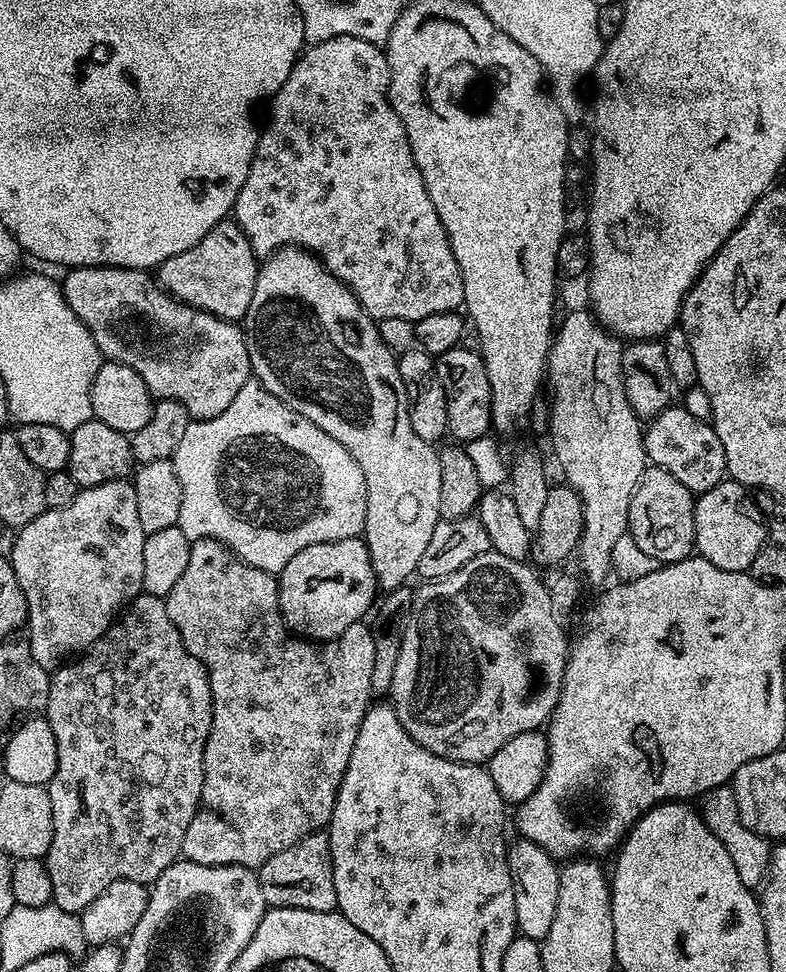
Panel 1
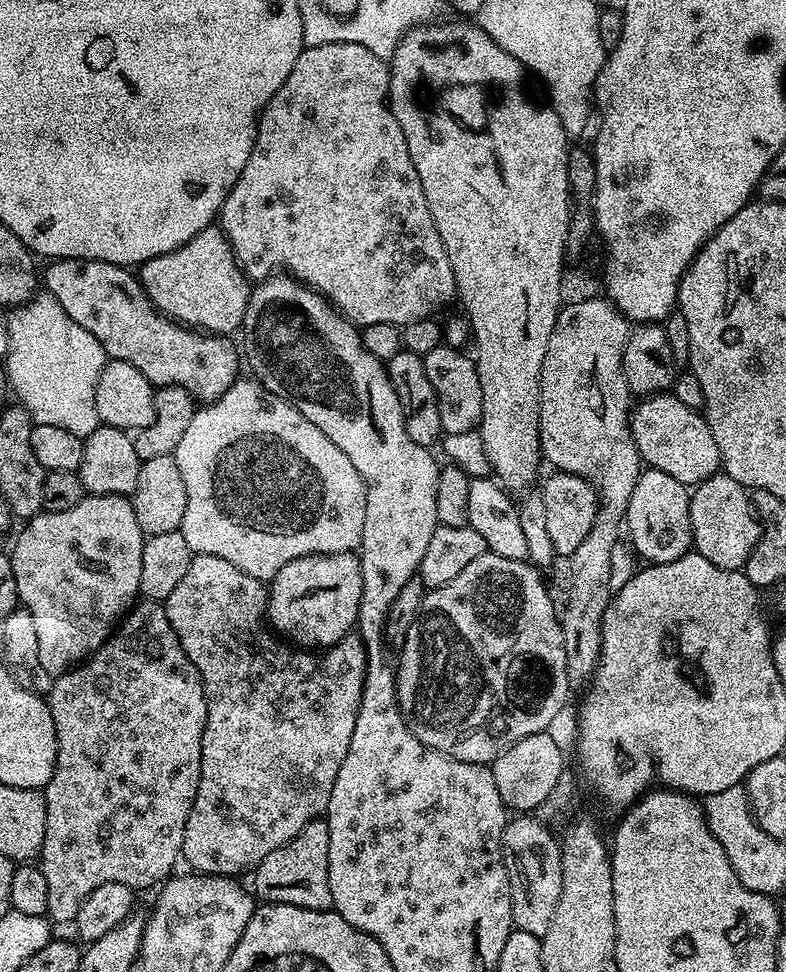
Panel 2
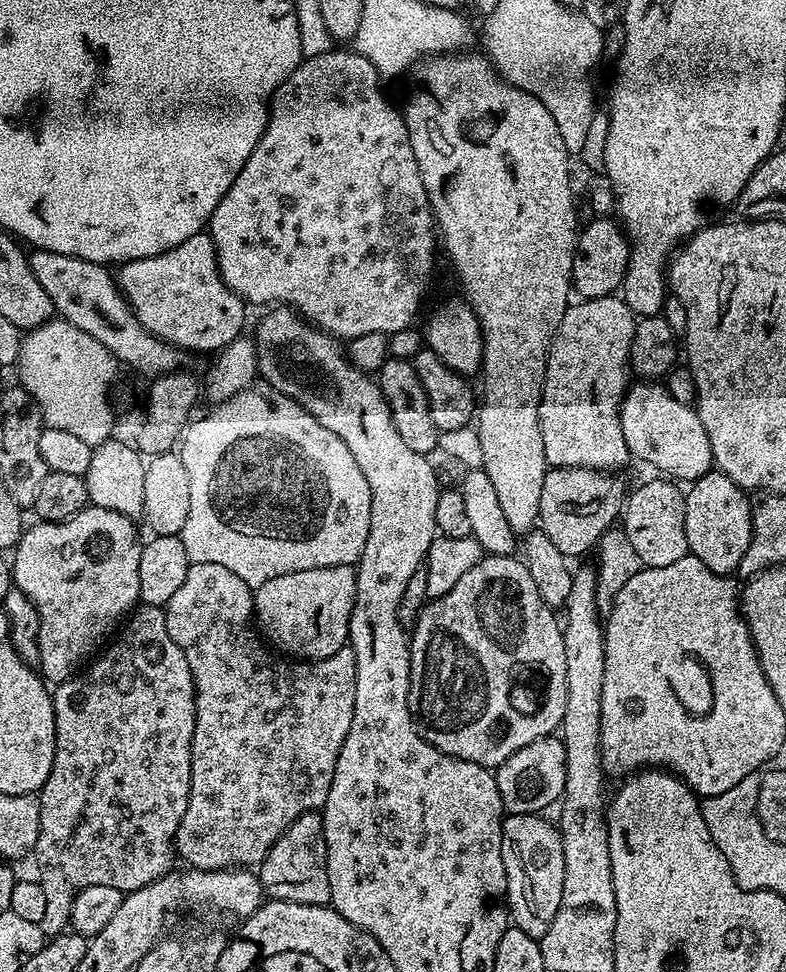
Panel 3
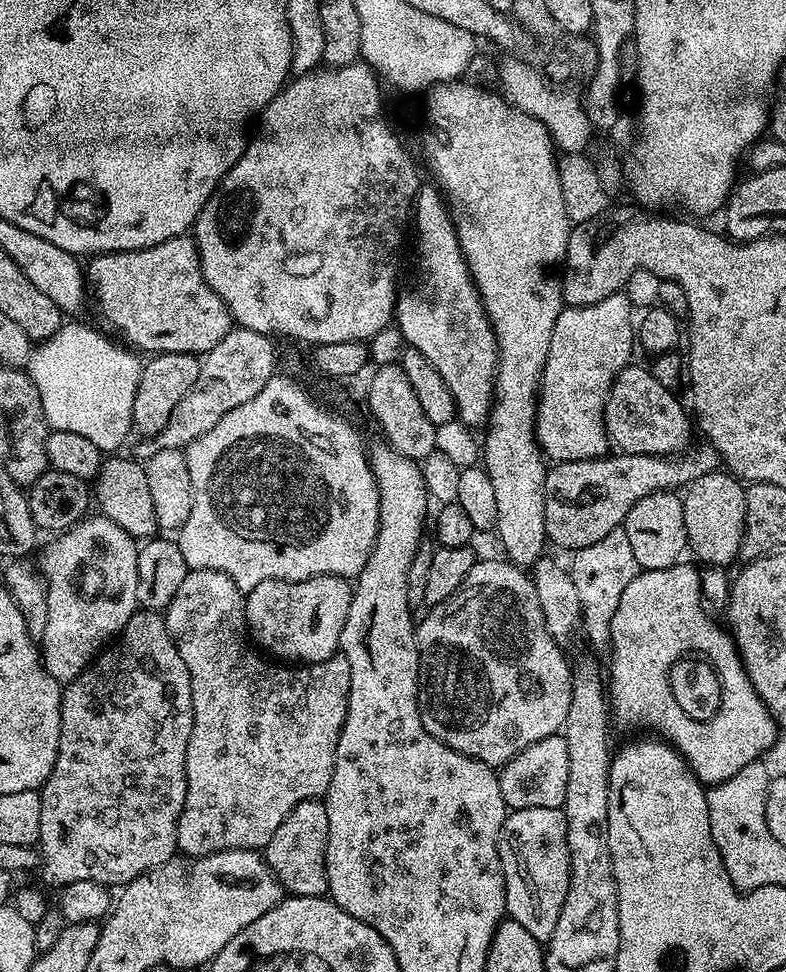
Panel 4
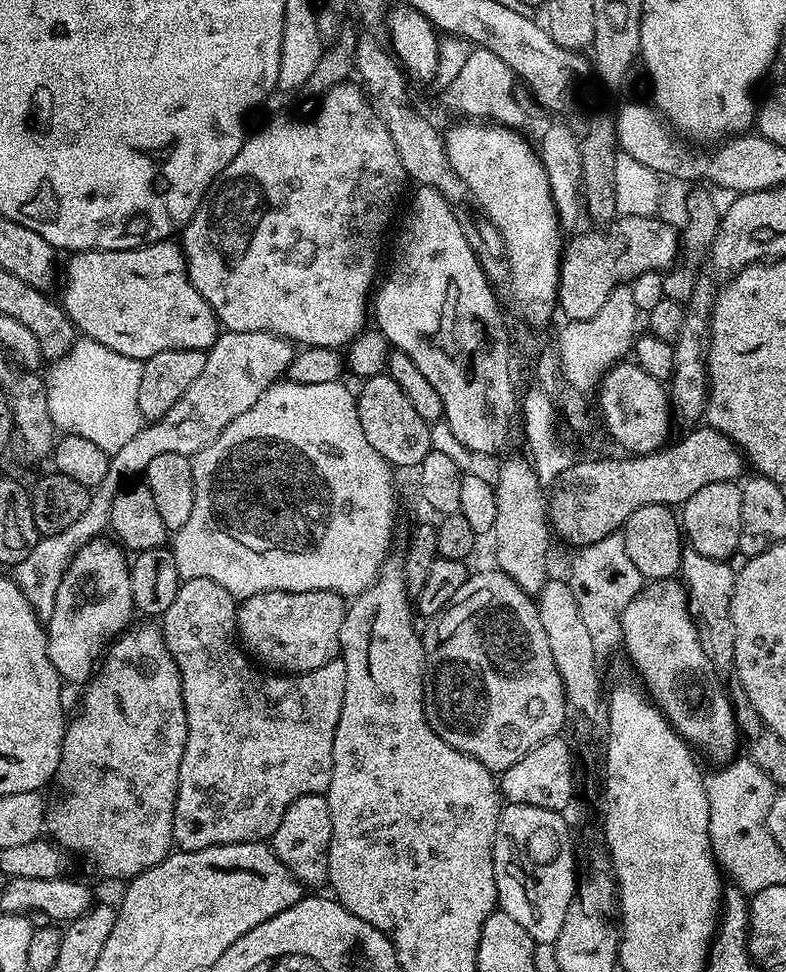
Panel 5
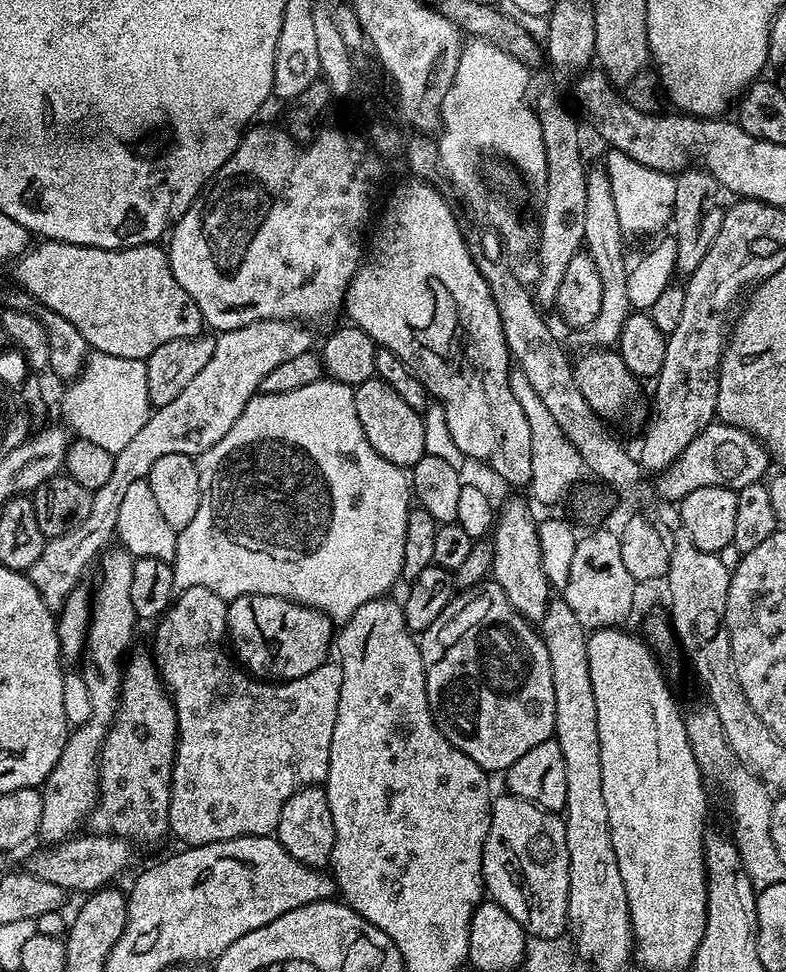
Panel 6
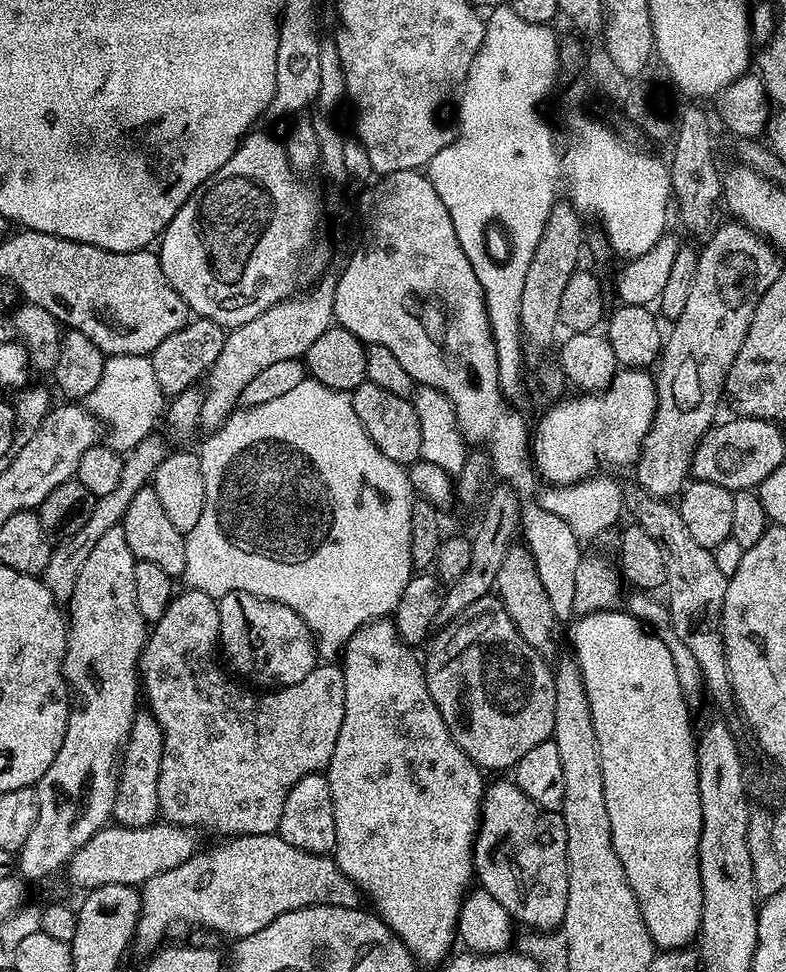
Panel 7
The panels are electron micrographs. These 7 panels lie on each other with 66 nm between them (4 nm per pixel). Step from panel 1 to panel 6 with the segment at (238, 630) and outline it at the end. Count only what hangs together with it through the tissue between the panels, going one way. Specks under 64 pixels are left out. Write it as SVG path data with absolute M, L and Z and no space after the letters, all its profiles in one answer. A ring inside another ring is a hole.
M206 586L183 589L169 604L167 612L159 617L156 626L156 641L150 645L150 648L154 653L156 669L164 680L164 686L172 698L172 705L176 711L176 757L172 767L169 833L173 837L176 835L184 846L222 842L239 836L273 835L278 826L278 818L282 814L282 806L286 806L291 796L298 790L320 786L327 781L330 766L330 738L334 738L334 722L338 722L338 694L342 694L342 670L339 663L325 662L322 666L318 666L318 670L310 670L310 674L298 678L295 682L265 682L249 674L243 667L237 666L233 657L226 651L228 601L214 594L214 590L206 590Z

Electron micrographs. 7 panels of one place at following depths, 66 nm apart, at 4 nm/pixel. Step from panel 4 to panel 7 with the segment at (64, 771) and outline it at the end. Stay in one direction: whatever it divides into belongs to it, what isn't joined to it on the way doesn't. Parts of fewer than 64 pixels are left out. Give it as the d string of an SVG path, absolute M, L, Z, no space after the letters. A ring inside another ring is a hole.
M144 710L136 715L128 735L128 743L122 749L116 777L116 801L112 820L125 828L141 828L157 823L160 816L158 802L158 770L162 770L164 739L158 722L152 713Z

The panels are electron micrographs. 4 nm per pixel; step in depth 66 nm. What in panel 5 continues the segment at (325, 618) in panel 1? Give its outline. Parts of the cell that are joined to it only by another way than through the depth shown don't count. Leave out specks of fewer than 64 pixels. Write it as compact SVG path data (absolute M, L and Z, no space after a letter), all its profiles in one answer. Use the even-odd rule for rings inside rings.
M328 590L253 592L239 601L236 630L243 647L265 669L280 674L299 674L318 670L318 666L326 666L326 662L340 656L340 631L345 611L345 597Z

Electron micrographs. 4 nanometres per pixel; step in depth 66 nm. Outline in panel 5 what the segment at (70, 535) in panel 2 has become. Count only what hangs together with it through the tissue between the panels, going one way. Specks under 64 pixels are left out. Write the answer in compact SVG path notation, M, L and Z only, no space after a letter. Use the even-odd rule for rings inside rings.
M97 538L78 549L58 586L54 614L46 621L50 662L54 662L54 670L58 670L65 685L87 685L97 671L98 657L106 645L129 627L134 616L129 557L115 539L104 539Z

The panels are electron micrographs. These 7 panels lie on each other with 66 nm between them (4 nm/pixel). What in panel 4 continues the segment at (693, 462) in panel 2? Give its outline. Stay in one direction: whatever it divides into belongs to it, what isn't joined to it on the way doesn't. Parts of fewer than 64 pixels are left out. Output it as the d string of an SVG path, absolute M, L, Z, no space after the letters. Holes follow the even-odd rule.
M647 367L624 368L616 376L604 407L604 424L608 428L609 441L615 447L617 444L621 453L630 456L670 457L683 453L693 443L694 424L686 408L684 413L676 398L677 393L661 386Z

